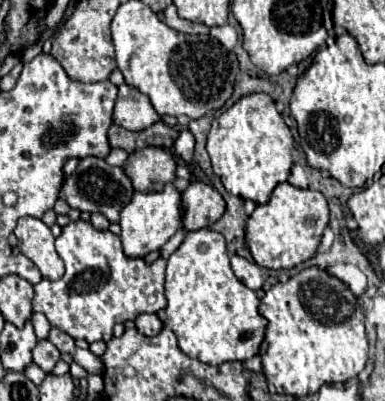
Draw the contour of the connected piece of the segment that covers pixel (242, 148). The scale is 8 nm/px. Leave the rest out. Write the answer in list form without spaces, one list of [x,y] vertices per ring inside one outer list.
[[[248,94],[212,120],[206,150],[228,194],[266,204],[272,190],[290,176],[294,138],[268,94]]]

